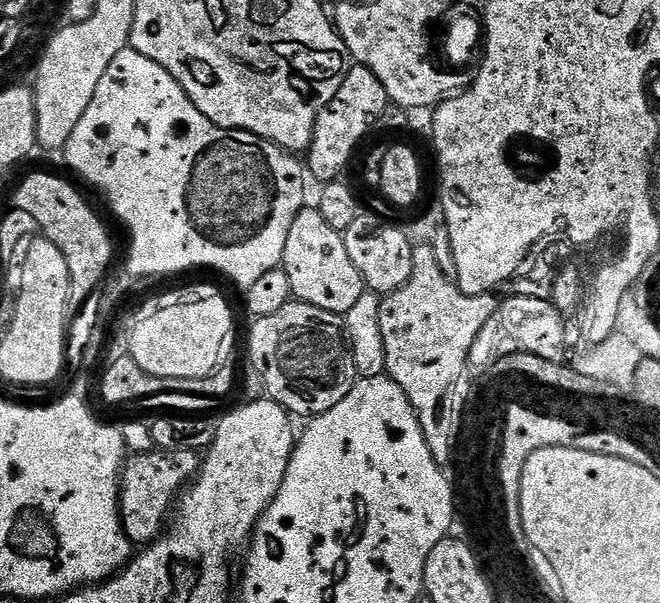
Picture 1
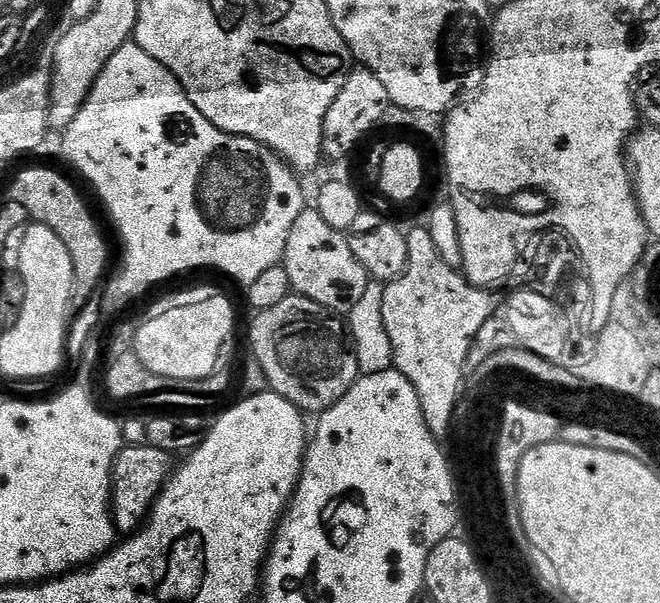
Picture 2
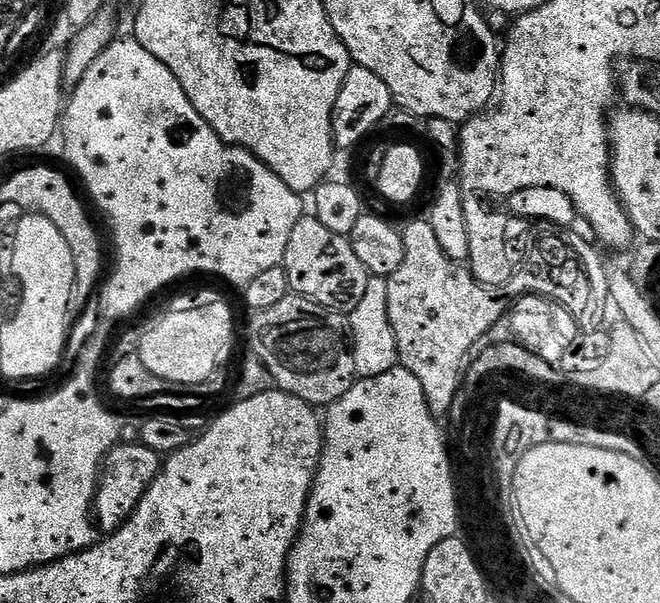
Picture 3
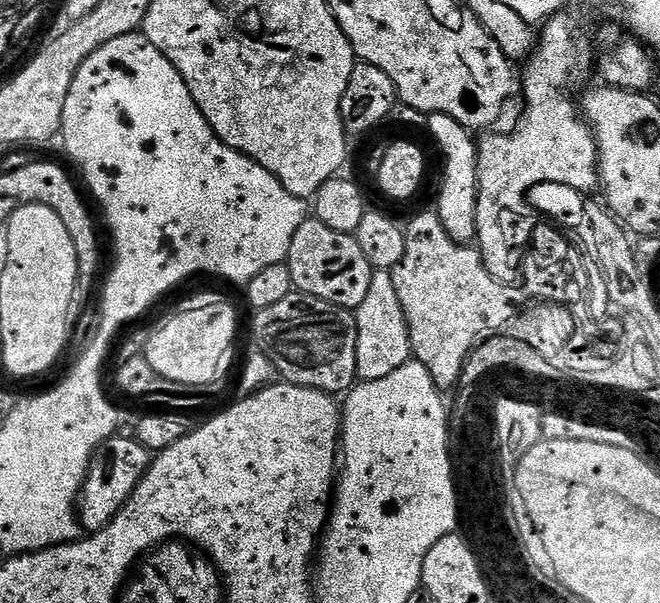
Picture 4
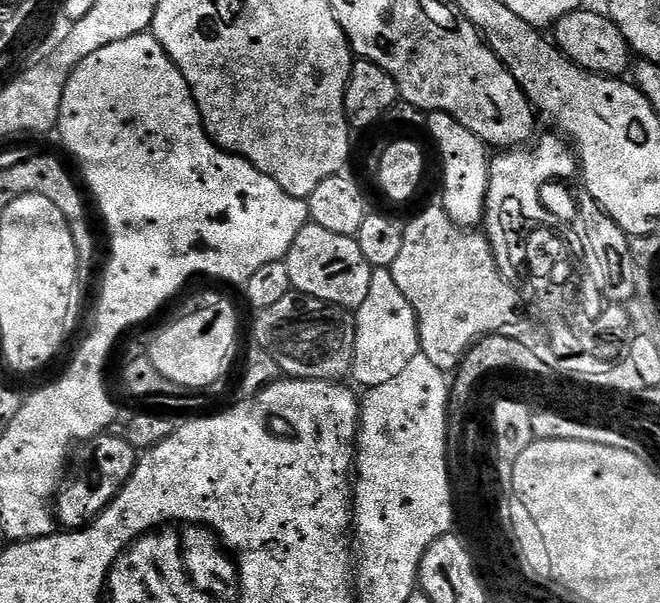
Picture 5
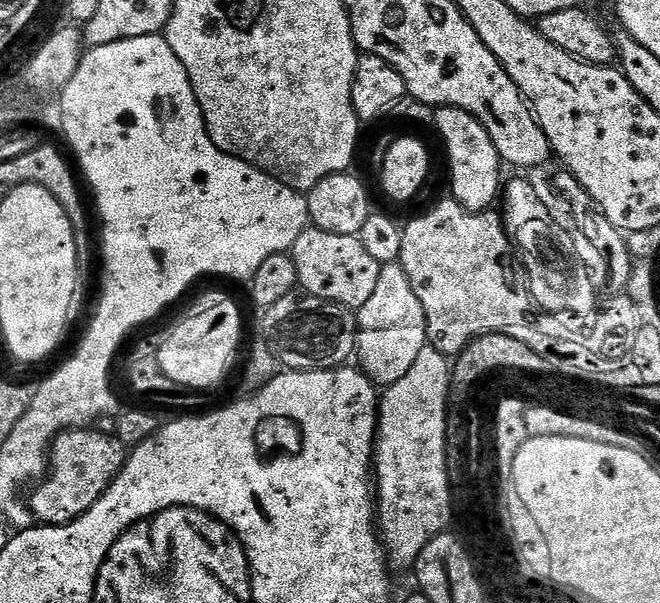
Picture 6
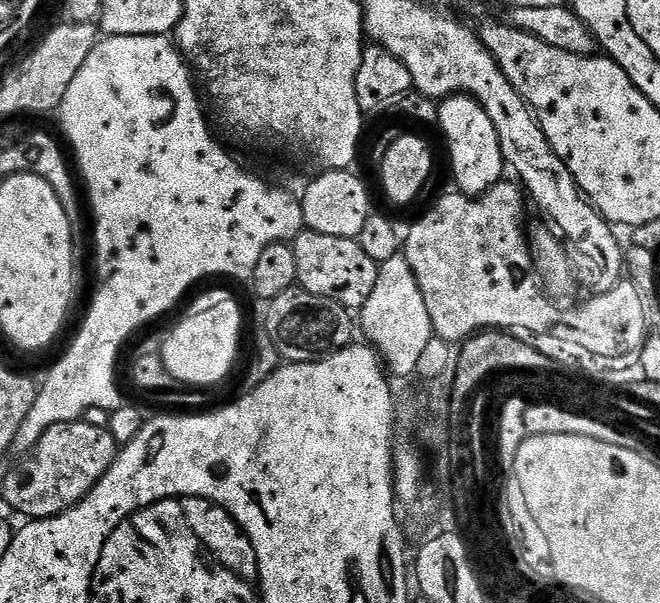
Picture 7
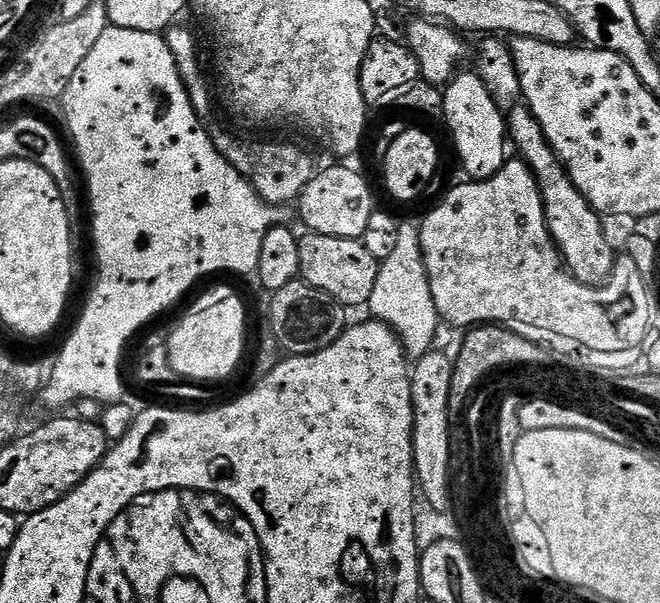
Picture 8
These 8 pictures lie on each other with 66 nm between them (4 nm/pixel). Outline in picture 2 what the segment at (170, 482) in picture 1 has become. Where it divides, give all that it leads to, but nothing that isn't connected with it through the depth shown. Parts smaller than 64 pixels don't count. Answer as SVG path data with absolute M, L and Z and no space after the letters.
M148 443L123 447L116 456L112 467L112 495L110 511L112 523L117 533L136 534L148 519L148 513L153 511L157 496L163 493L169 483L168 467L174 460L173 453L158 450Z

